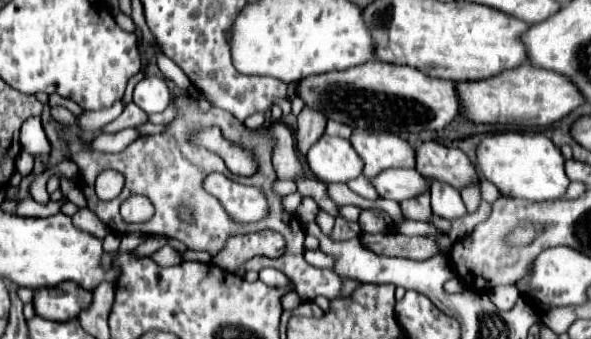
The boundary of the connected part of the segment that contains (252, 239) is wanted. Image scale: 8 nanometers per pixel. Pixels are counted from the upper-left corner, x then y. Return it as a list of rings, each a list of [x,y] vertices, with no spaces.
[[[262,230],[254,234],[240,234],[228,238],[228,242],[224,242],[224,250],[212,256],[212,262],[228,272],[234,272],[236,268],[240,268],[240,264],[248,262],[258,254],[274,258],[280,256],[282,250],[284,250],[284,238],[278,232]]]

